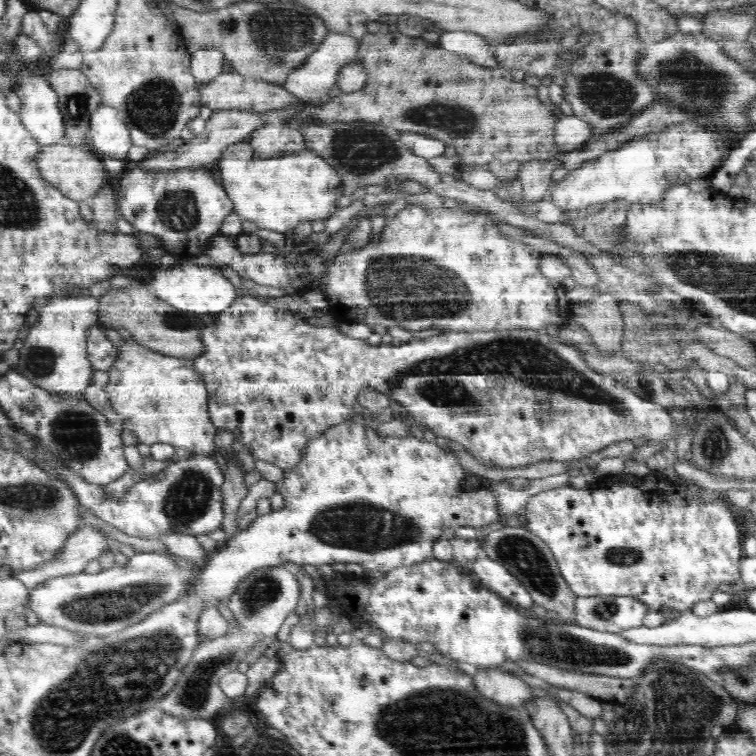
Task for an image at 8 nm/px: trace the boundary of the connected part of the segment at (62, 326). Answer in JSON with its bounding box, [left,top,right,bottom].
[13,289,99,396]

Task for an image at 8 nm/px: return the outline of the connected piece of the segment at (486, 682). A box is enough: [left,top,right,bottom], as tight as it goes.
[473,667,533,707]

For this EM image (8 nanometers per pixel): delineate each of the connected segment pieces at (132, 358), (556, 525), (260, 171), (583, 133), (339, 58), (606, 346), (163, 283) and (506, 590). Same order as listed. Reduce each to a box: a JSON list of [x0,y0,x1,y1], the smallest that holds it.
[[105,342,216,455],[524,472,745,613],[216,141,342,233],[554,115,591,152],[280,32,360,105],[571,292,624,355],[148,266,236,314],[468,556,532,610]]

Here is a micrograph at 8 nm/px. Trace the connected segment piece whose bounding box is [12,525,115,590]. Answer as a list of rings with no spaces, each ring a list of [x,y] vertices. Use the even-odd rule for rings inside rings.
[[[83,525],[70,536],[64,550],[60,550],[54,560],[36,568],[16,571],[12,577],[32,590],[51,578],[82,572],[90,560],[114,554],[115,550],[108,546],[108,540],[94,526]]]

